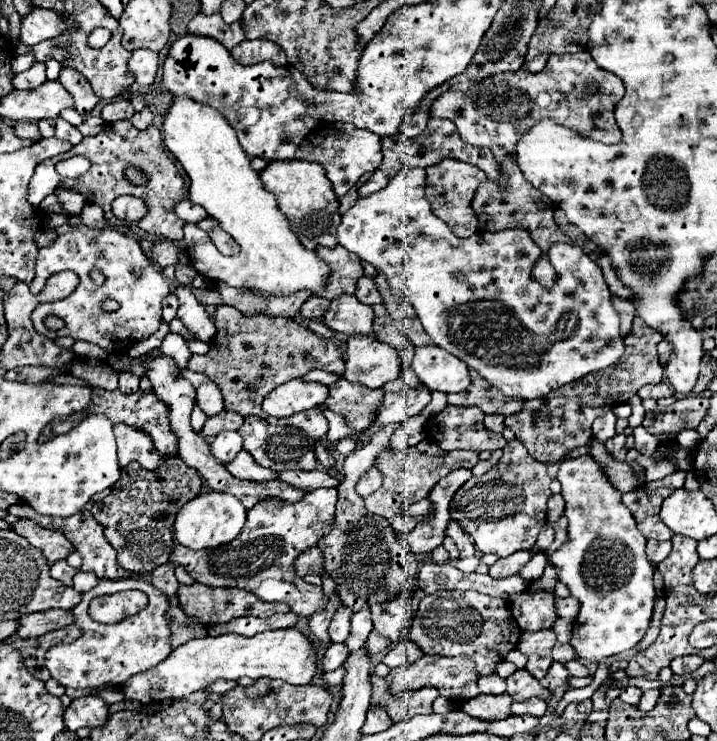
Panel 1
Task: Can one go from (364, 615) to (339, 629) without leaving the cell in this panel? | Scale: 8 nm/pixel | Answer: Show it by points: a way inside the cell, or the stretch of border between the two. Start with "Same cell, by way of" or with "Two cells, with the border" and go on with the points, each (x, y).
Two cells, with the border (344, 643), (346, 641), (346, 638), (348, 638), (348, 636), (350, 635), (350, 620), (353, 613)

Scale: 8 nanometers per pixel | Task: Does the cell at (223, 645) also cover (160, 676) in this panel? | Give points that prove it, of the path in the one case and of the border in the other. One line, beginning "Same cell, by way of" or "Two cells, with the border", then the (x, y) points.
Same cell, by way of (192, 662)

